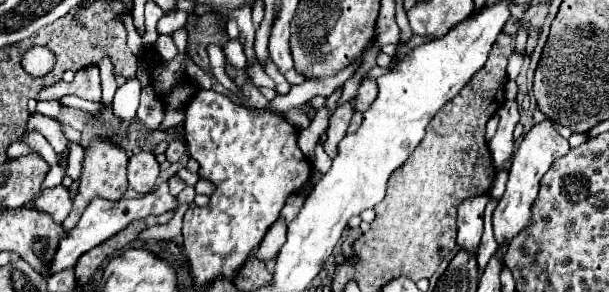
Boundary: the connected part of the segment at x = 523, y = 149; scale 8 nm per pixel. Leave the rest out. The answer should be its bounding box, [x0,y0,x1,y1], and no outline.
[492,119,570,243]

